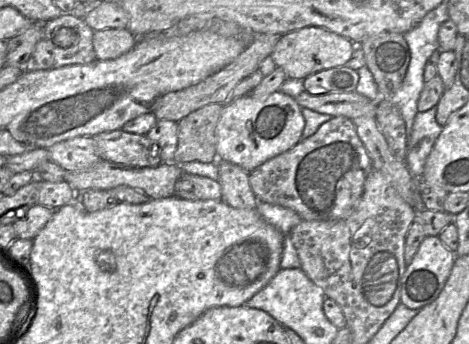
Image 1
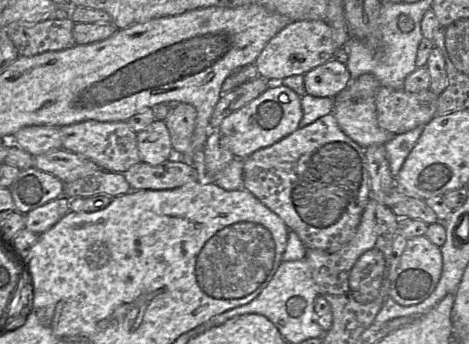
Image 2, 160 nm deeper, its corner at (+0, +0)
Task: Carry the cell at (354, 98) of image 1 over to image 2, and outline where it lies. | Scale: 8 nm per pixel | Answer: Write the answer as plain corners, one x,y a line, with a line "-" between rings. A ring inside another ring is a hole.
381,86
375,95
378,124
392,134
425,125
437,115
438,96
430,88
407,92

